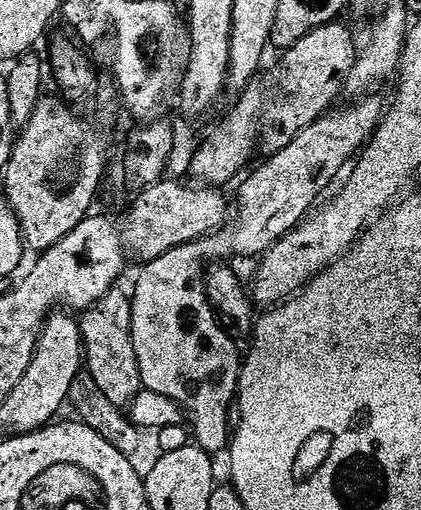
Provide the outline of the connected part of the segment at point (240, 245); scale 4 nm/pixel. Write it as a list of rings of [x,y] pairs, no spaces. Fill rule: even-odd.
[[[368,96],[361,98],[366,98],[366,100],[359,101],[354,108],[338,107],[320,116],[315,123],[307,126],[295,137],[291,146],[283,146],[283,150],[272,153],[266,159],[269,161],[262,168],[255,169],[254,167],[240,181],[242,184],[241,189],[237,192],[237,204],[235,200],[235,215],[226,223],[225,227],[219,229],[218,232],[204,236],[202,240],[184,244],[175,250],[167,250],[167,254],[148,261],[142,267],[145,269],[142,270],[133,292],[131,291],[133,341],[135,342],[135,358],[139,362],[141,387],[173,399],[181,409],[184,409],[188,419],[190,421],[193,419],[191,428],[195,433],[195,443],[205,452],[224,453],[231,443],[229,407],[232,409],[235,404],[237,384],[241,380],[243,363],[242,353],[237,353],[238,341],[225,333],[225,329],[217,320],[216,312],[209,305],[209,295],[205,289],[207,265],[210,262],[232,261],[229,260],[232,256],[254,256],[254,258],[264,256],[270,248],[275,247],[288,232],[293,231],[314,211],[318,203],[316,200],[332,186],[333,179],[341,172],[341,167],[345,163],[348,165],[360,153],[373,137],[374,130],[381,125],[387,111],[386,101],[381,101],[377,96]]]

